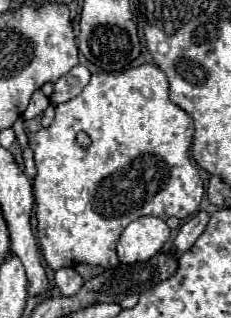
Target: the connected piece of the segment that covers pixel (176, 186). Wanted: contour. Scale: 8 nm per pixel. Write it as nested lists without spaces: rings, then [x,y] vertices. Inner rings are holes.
[[[145,63],[145,65],[139,65],[139,67],[129,67],[127,71],[93,73],[87,87],[75,99],[57,105],[57,113],[55,113],[53,123],[47,129],[39,129],[33,137],[33,151],[35,151],[35,165],[37,165],[37,175],[33,179],[33,197],[35,197],[35,217],[37,217],[37,239],[39,239],[45,263],[53,271],[57,271],[61,267],[75,267],[79,263],[101,265],[105,269],[111,269],[119,263],[117,241],[119,241],[123,229],[131,221],[135,221],[143,215],[155,215],[155,217],[161,217],[161,219],[169,219],[169,217],[185,219],[191,213],[195,213],[199,203],[201,203],[201,197],[203,197],[203,181],[199,177],[199,171],[191,165],[191,159],[189,159],[191,143],[193,143],[193,121],[183,109],[179,109],[175,103],[171,103],[167,77],[157,65]],[[79,131],[85,131],[91,137],[91,145],[87,149],[79,147],[77,141],[75,141],[75,135]]]

